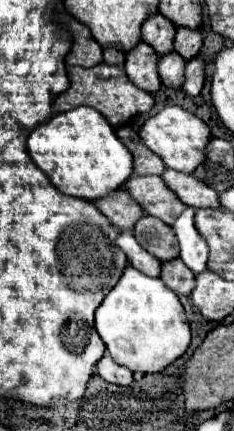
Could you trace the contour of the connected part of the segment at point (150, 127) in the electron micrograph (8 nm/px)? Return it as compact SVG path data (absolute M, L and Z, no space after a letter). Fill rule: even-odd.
M178 105L164 107L160 113L150 117L142 125L140 137L146 143L146 147L150 151L154 151L166 163L166 167L170 167L174 171L182 171L182 173L194 173L194 169L204 161L206 145L212 139L210 127L200 117L196 117L194 113L190 113Z

